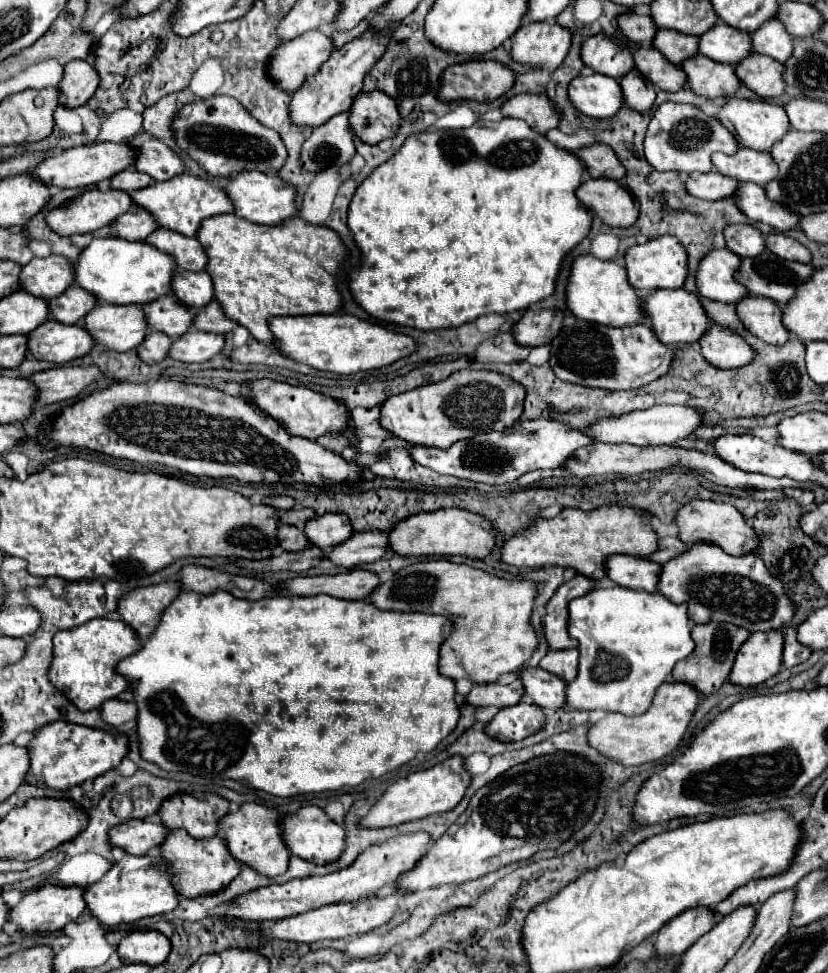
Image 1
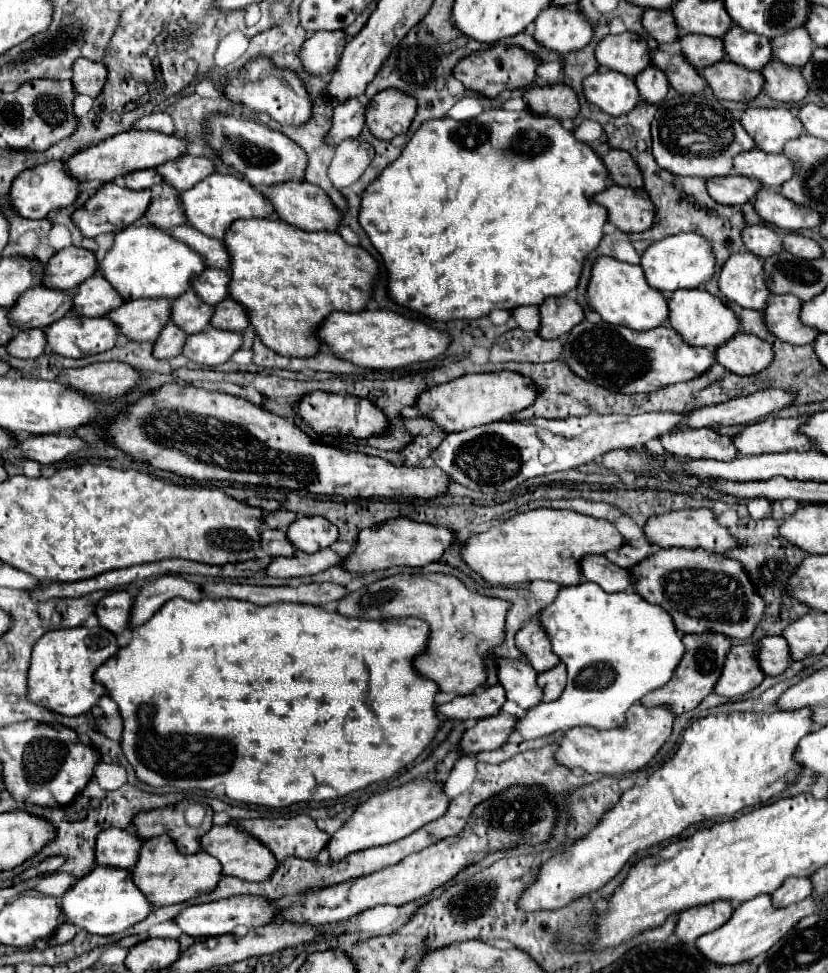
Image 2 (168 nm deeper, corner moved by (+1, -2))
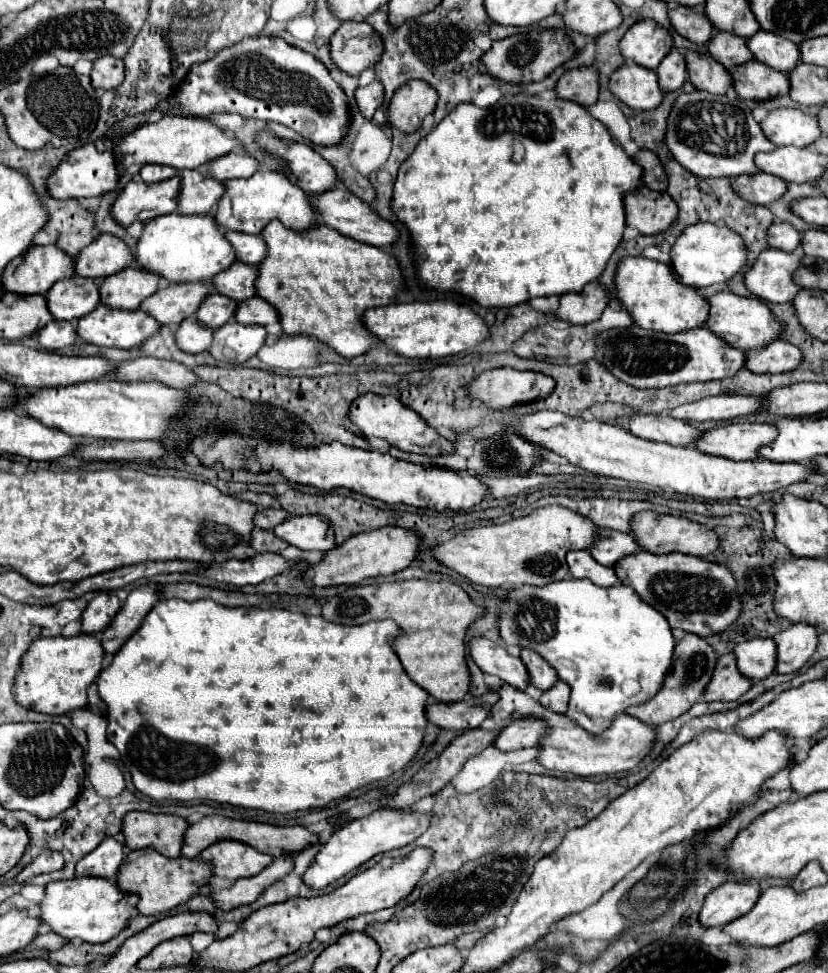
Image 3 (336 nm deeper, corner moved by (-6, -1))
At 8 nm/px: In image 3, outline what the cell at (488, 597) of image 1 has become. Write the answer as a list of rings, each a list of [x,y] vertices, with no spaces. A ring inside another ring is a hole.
[[[449,580],[383,582],[377,588],[353,586],[323,604],[323,616],[335,624],[353,626],[363,624],[365,620],[393,618],[403,630],[403,636],[395,640],[393,648],[405,672],[441,702],[457,702],[469,694],[471,674],[465,662],[465,634],[475,620],[485,616],[485,612],[487,610],[477,606],[459,584]]]

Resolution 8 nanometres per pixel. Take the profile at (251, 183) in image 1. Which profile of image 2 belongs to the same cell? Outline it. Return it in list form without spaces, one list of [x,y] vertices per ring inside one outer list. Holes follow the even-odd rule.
[[[288,181],[288,183],[272,185],[264,193],[274,203],[278,217],[286,223],[292,223],[294,227],[300,227],[306,231],[330,231],[330,233],[338,231],[340,227],[342,211],[336,205],[332,205],[332,199],[318,185],[312,185],[306,181]]]

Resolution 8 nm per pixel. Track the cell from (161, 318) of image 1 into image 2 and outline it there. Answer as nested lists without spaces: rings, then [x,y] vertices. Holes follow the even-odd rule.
[[[190,289],[172,301],[172,323],[186,333],[200,333],[210,327],[214,307],[204,305],[196,293]]]

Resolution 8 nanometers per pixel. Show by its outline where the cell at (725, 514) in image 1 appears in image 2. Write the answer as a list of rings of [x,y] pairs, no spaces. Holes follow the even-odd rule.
[[[682,509],[682,511],[672,511],[672,513],[650,517],[644,525],[644,533],[652,545],[658,545],[662,549],[686,547],[686,549],[704,549],[708,553],[722,555],[736,547],[736,539],[728,533],[726,527],[714,521],[714,513],[710,509]]]

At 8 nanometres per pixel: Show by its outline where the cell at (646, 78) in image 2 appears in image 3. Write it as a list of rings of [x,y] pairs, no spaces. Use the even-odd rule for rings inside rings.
[[[673,48],[665,60],[659,64],[659,68],[655,70],[657,78],[659,78],[659,88],[663,92],[673,92],[679,90],[687,78],[687,68],[685,68],[685,58],[683,54]]]

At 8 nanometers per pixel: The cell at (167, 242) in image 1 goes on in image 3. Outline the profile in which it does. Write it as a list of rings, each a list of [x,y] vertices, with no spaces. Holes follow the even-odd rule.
[[[225,232],[225,238],[229,240],[229,244],[233,246],[237,260],[243,264],[259,264],[265,256],[265,242],[261,240],[261,236],[253,236],[253,234],[243,234],[243,232]]]

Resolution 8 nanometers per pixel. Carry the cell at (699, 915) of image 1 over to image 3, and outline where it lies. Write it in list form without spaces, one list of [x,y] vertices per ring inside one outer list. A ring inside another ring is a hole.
[[[723,882],[711,894],[707,894],[699,912],[699,922],[705,928],[725,926],[735,918],[747,914],[759,896],[759,882]]]

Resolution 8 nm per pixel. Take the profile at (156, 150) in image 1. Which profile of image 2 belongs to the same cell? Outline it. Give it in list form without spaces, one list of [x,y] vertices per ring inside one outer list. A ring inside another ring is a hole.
[[[182,155],[176,161],[156,167],[156,171],[164,177],[164,181],[174,185],[178,191],[186,191],[186,189],[194,187],[198,181],[212,175],[216,171],[216,165],[208,157]]]

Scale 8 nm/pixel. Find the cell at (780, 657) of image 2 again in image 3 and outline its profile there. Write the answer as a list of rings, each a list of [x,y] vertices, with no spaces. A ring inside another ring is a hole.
[[[771,638],[747,640],[745,644],[737,644],[733,652],[737,656],[739,670],[751,680],[761,680],[775,672],[777,644]]]

